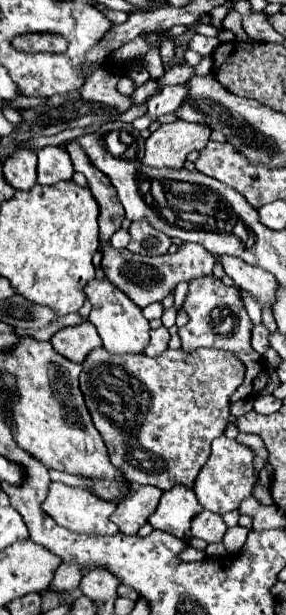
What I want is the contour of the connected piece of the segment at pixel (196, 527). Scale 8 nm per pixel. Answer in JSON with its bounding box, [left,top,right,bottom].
[192,511,226,543]

